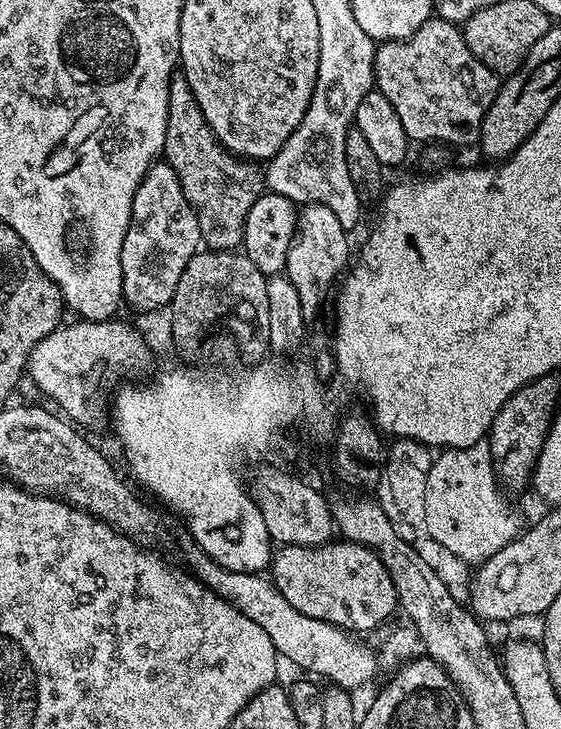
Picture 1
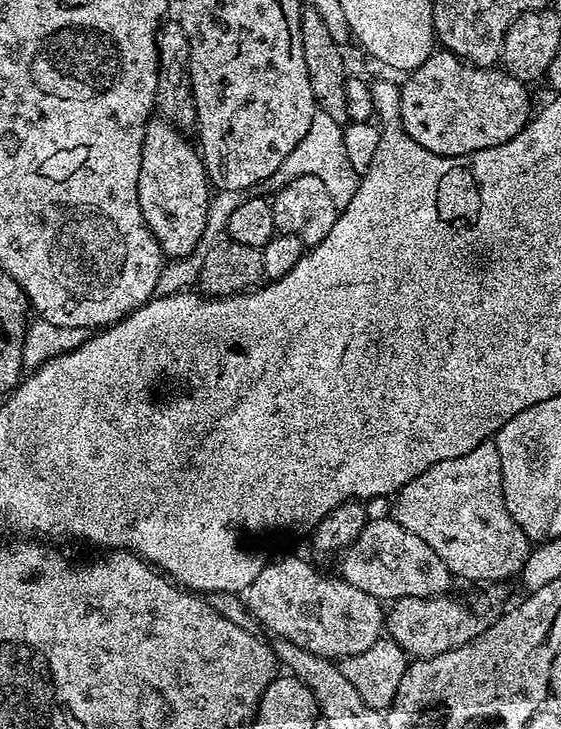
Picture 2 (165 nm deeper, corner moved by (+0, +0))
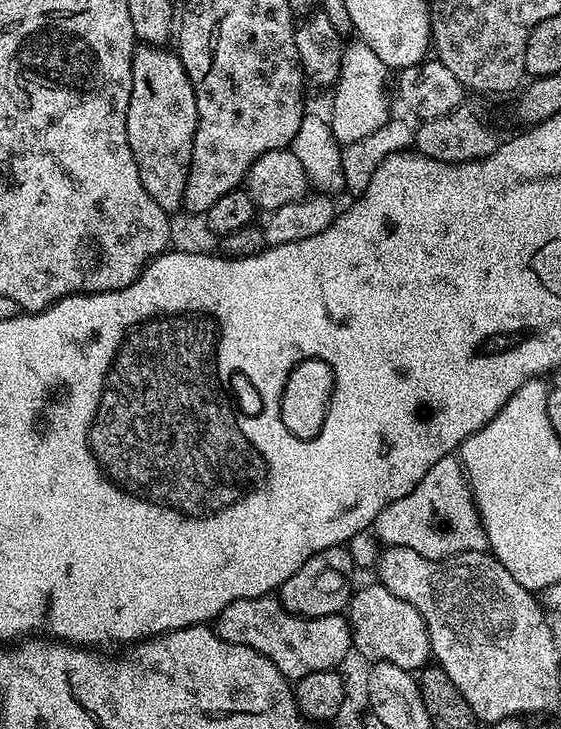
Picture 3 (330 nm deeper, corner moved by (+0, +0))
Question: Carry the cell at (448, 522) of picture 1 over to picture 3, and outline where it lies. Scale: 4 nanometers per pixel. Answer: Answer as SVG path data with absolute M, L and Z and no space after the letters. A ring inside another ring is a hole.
M455 455L434 462L426 478L422 478L422 482L418 482L418 486L414 486L406 498L390 502L390 506L386 506L386 510L374 518L370 531L381 545L389 548L406 546L406 550L414 550L422 554L422 558L431 560L445 560L448 556L483 552L488 548L472 487L464 474L463 464Z

